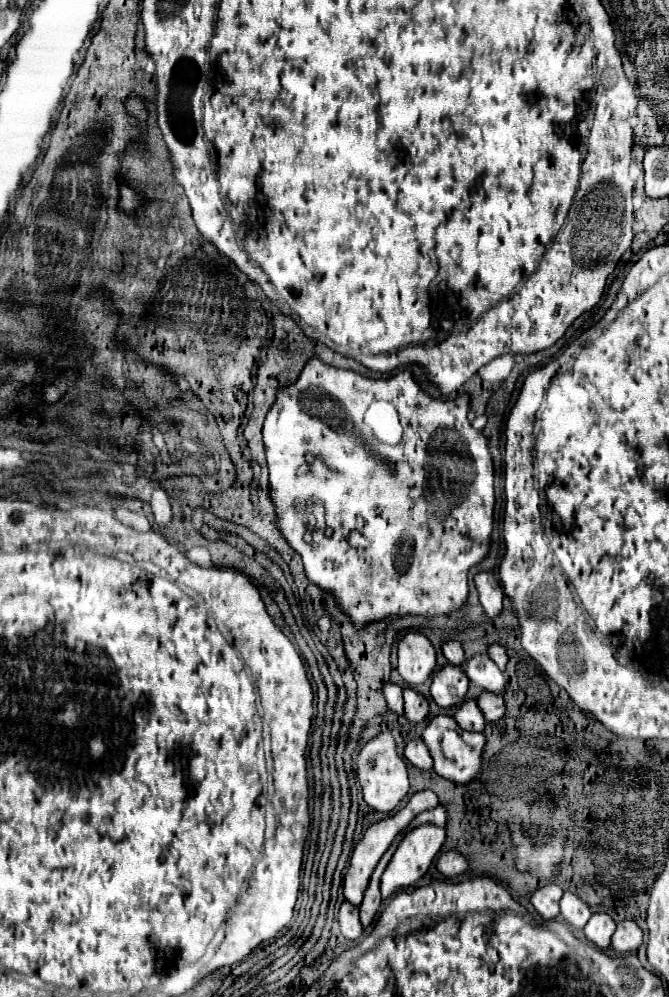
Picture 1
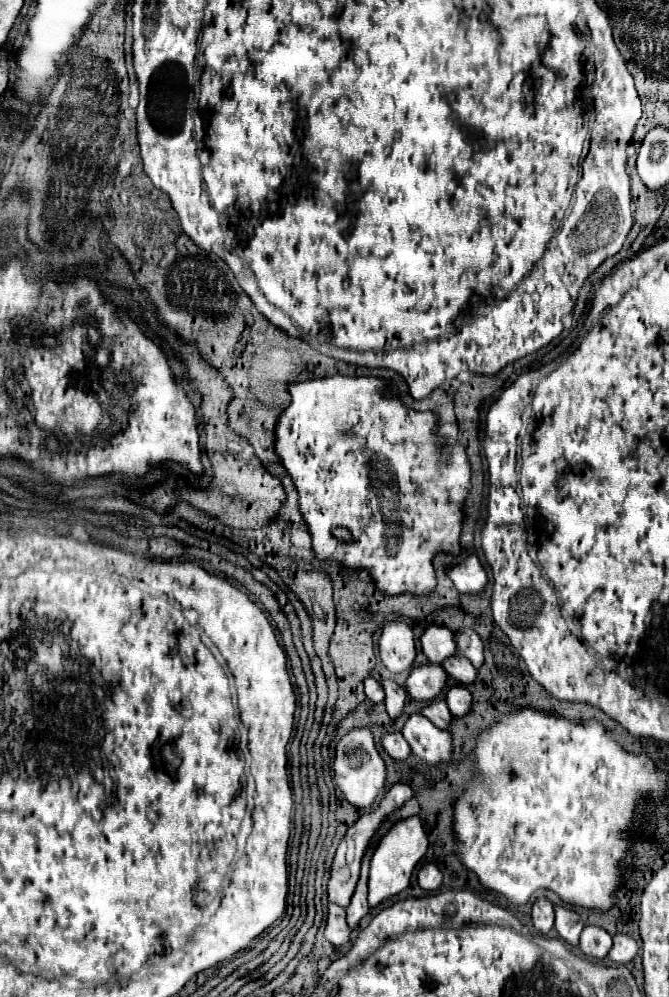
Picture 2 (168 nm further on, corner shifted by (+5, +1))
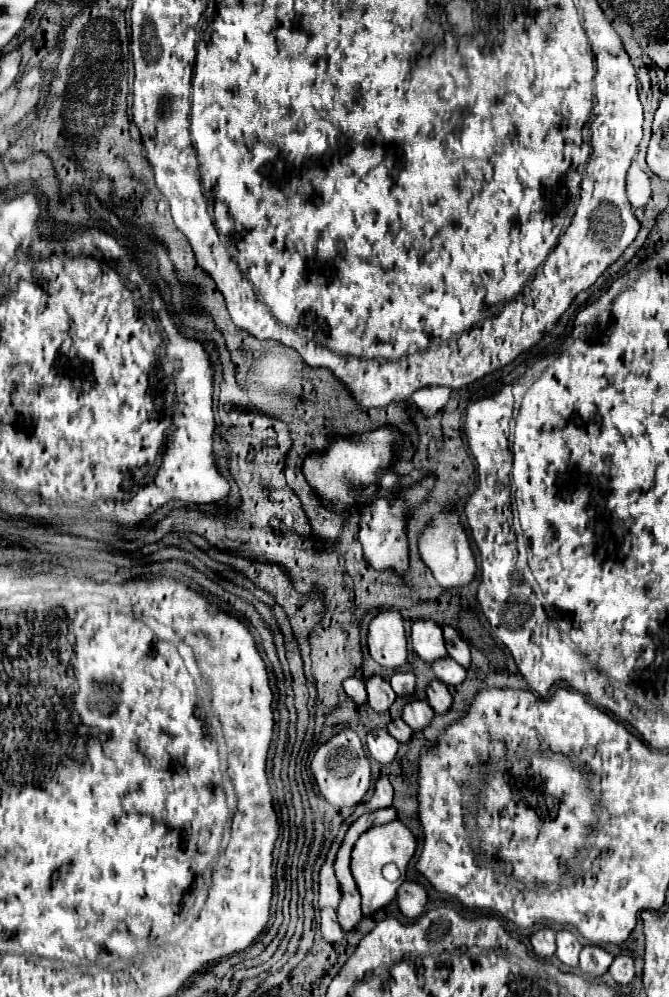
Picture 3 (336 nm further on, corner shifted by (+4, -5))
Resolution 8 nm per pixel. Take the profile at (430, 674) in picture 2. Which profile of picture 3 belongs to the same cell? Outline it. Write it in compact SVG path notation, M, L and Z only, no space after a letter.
M394 672L390 676L390 686L398 696L410 696L414 692L414 674L412 672Z

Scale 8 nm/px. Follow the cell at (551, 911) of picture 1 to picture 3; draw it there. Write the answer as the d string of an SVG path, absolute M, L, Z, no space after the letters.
M540 928L532 934L530 938L530 944L532 944L532 954L536 958L542 958L542 960L550 960L556 952L556 942L554 942L554 932L550 928Z

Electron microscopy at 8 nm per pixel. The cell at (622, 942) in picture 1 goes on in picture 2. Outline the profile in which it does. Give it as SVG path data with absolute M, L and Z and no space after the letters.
M615 934L609 958L615 964L627 964L627 962L631 962L635 958L637 950L639 950L639 944L631 936L627 936L627 934Z

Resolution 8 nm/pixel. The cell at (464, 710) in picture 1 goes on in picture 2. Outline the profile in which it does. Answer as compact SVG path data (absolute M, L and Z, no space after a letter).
M439 698L437 702L431 702L429 706L425 706L421 710L421 714L425 714L437 728L441 730L447 730L453 722L453 716L451 716L451 710L447 708L447 702L443 698Z

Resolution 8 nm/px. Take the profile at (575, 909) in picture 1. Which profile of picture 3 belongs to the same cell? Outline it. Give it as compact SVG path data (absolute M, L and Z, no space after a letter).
M562 930L556 934L556 946L558 946L556 958L568 968L576 968L578 966L578 954L582 948L582 944L578 942L578 936L574 932Z

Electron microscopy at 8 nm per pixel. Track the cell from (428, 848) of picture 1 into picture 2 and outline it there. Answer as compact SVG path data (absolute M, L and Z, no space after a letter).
M411 816L411 818L397 822L381 838L377 850L373 852L371 872L369 872L369 904L377 906L379 902L403 892L411 884L413 870L415 870L417 862L425 856L427 848L429 848L429 840L427 840L427 832L425 832L425 826L419 816Z

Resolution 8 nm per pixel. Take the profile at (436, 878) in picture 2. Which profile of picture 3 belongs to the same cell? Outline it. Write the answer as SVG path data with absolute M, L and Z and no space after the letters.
M404 882L398 890L396 904L406 918L418 918L426 906L426 890L416 882Z

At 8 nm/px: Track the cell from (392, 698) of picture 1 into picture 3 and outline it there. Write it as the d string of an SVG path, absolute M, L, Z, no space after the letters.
M352 676L348 680L344 680L344 692L348 698L352 698L358 704L366 702L366 690L364 690L364 680Z

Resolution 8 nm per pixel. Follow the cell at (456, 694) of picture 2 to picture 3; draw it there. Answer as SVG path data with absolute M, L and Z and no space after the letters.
M440 680L430 682L430 686L426 688L426 698L428 698L428 704L432 706L432 710L436 714L446 714L448 708L452 706L452 696Z

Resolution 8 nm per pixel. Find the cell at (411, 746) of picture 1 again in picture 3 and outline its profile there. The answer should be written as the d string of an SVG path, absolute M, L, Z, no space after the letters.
M376 728L372 732L368 732L366 736L366 746L368 746L368 752L370 756L380 762L380 764L390 764L396 756L396 750L398 750L398 742L396 738L392 738L384 728Z

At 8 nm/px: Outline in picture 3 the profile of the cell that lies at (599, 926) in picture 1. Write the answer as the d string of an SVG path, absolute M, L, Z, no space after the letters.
M584 946L580 952L580 970L588 978L600 978L610 968L614 956L598 946Z

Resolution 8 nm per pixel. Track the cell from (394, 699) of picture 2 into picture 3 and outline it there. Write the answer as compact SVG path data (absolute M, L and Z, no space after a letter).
M374 674L374 676L366 678L364 684L366 684L366 692L368 692L366 704L370 704L370 708L374 708L376 712L386 712L396 698L390 682L386 678Z

